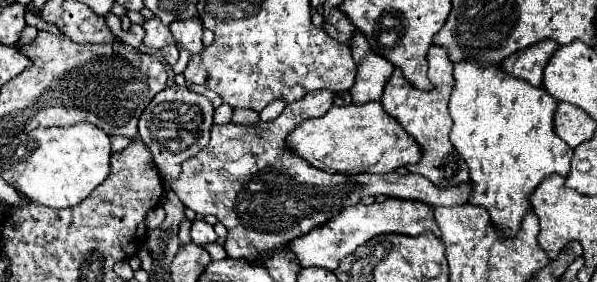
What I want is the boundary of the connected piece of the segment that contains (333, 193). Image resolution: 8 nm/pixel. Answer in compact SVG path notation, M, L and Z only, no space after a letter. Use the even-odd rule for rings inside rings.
M313 91L307 93L303 99L287 105L283 113L275 121L259 123L255 127L245 125L213 125L211 129L211 141L199 157L191 157L191 161L183 163L179 179L171 185L171 189L177 193L177 197L197 215L215 215L229 231L225 241L225 251L229 257L243 257L243 259L255 259L261 253L277 251L281 245L287 245L291 239L307 233L313 227L323 225L333 215L337 215L347 205L355 205L357 197L367 195L387 195L393 199L407 199L407 201L421 201L427 205L463 205L467 203L467 197L471 193L469 183L461 183L453 189L439 191L431 181L427 181L421 175L407 173L387 173L387 175L373 175L373 173L361 173L361 175L339 175L339 173L325 173L321 169L311 167L307 161L299 159L293 153L287 153L285 137L291 129L295 129L301 121L311 117L321 117L327 113L327 109L333 105L333 93L329 91Z

